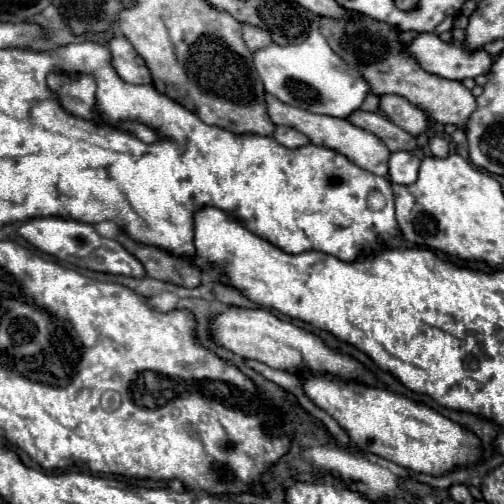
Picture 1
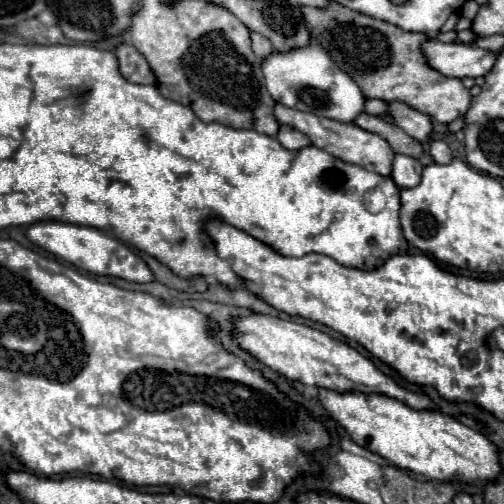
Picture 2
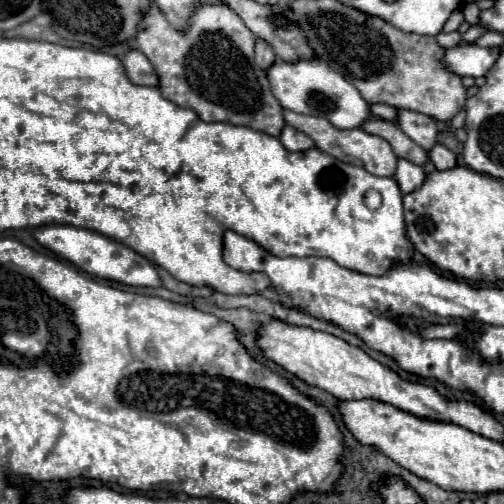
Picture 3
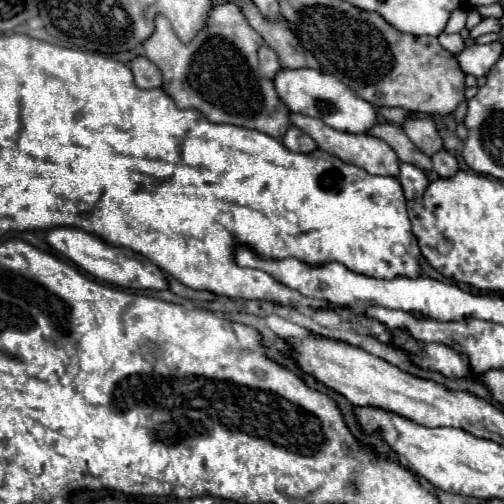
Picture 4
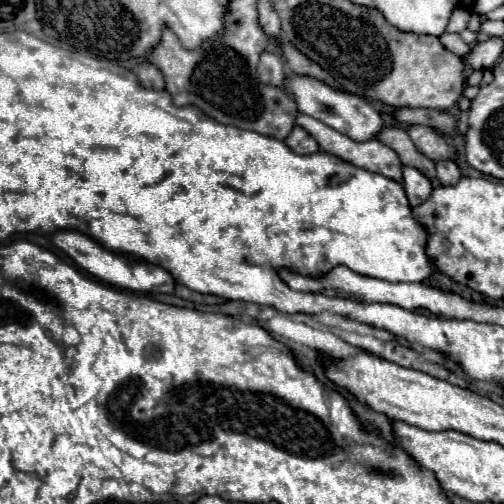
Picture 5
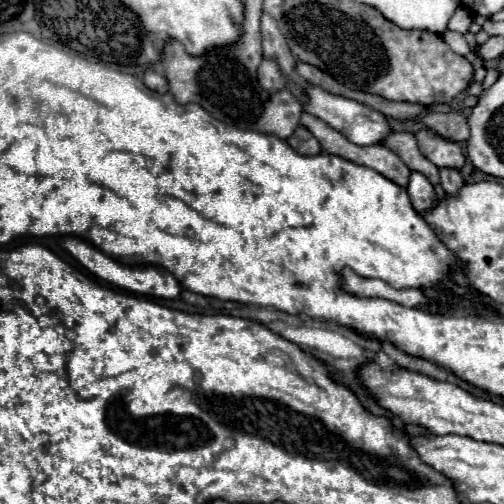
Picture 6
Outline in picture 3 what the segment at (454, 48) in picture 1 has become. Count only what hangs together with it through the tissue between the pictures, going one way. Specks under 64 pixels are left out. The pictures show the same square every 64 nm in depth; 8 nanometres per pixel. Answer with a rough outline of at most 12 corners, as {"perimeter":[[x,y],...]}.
{"perimeter":[[460,44],[444,64],[458,76],[486,76],[500,48]]}

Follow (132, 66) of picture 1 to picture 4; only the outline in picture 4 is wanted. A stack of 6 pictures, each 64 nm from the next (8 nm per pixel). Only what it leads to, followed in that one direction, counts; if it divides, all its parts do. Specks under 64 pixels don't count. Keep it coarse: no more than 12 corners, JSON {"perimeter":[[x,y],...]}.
{"perimeter":[[148,58],[132,60],[140,88],[160,88],[162,74]]}

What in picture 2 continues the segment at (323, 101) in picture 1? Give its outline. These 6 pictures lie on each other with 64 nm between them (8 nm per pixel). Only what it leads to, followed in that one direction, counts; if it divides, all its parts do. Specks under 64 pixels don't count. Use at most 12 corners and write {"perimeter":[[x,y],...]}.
{"perimeter":[[314,40],[262,62],[282,106],[352,124],[358,84]]}

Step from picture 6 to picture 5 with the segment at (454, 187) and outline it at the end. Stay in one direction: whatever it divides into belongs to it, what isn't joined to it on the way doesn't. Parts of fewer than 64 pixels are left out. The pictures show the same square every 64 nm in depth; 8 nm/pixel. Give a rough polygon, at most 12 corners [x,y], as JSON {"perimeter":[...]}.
{"perimeter":[[452,160],[438,162],[442,186],[454,186],[462,178]]}

